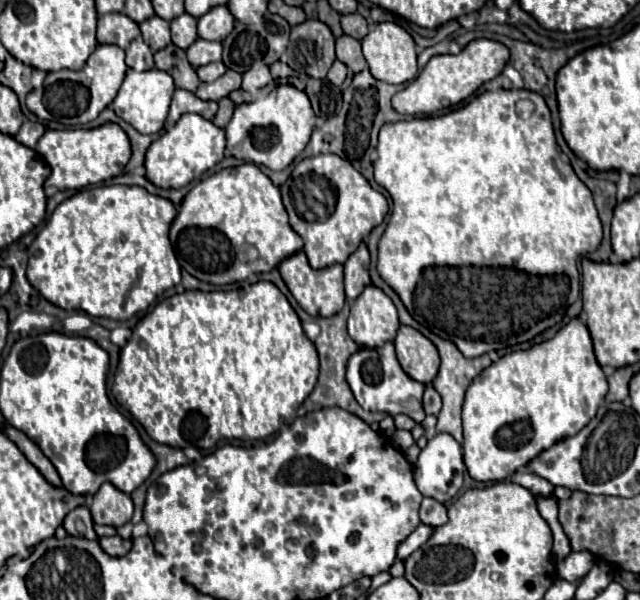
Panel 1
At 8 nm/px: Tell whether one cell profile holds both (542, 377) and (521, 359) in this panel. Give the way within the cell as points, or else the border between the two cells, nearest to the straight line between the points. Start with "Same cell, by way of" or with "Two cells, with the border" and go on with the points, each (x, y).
Same cell, by way of (532, 369)

